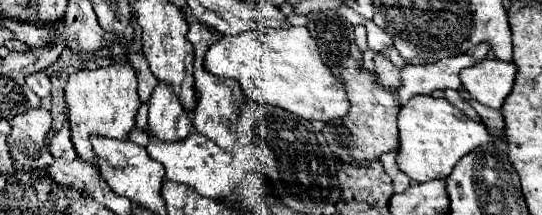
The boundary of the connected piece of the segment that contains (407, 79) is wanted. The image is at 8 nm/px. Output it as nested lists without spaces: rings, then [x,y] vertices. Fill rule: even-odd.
[[[459,55],[429,65],[405,65],[401,69],[401,85],[395,89],[395,93],[399,95],[399,103],[405,105],[409,97],[433,93],[437,89],[459,89],[459,71],[473,65],[473,61],[465,63],[465,59],[465,55]]]

